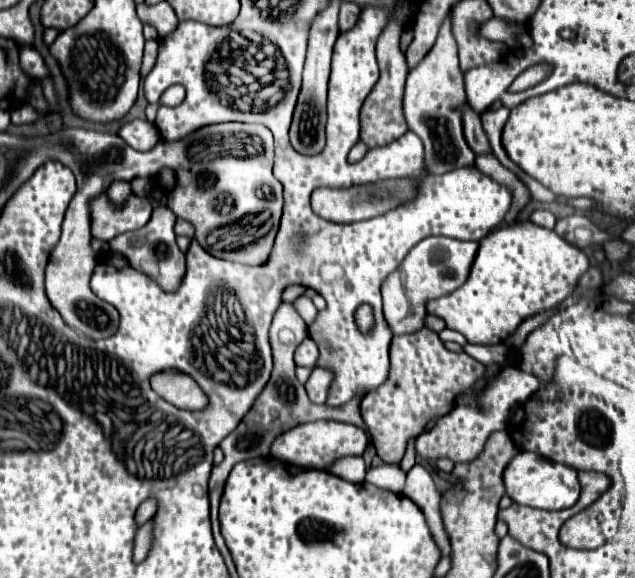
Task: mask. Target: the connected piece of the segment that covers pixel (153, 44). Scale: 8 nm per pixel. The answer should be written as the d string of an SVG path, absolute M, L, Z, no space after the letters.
M147 41L145 43L145 57L143 57L143 71L141 71L143 77L153 69L155 59L157 59L157 41Z

